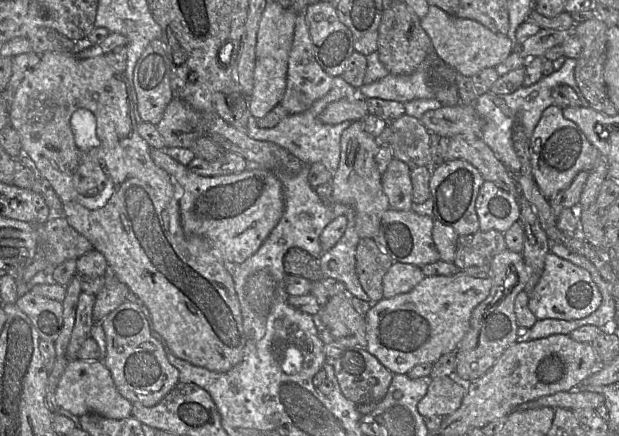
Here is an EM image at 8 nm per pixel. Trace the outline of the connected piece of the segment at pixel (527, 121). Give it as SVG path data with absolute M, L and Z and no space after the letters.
M566 58L563 66L548 76L543 76L538 82L531 86L521 86L510 94L485 93L477 98L476 111L483 120L482 139L492 149L496 157L505 165L511 175L518 175L521 169L521 162L517 156L512 141L514 127L519 125L526 136L530 138L537 126L543 111L554 104L552 90L565 84L573 88L582 106L590 107L589 102L580 91L574 77L574 69L577 59Z

